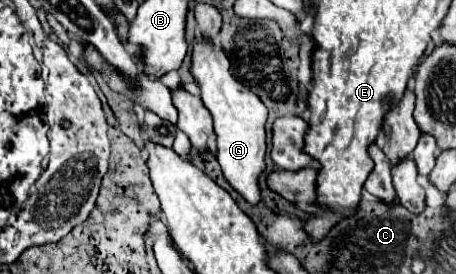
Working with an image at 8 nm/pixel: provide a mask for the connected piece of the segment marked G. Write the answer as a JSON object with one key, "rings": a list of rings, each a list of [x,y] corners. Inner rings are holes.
{"rings":[[[208,38],[194,40],[190,72],[202,92],[202,102],[206,104],[206,108],[214,118],[214,132],[218,136],[218,162],[222,166],[226,180],[250,204],[256,204],[260,200],[258,176],[264,170],[264,154],[266,154],[264,122],[268,110],[254,92],[250,92],[230,74],[230,62],[224,50],[214,46]]]}

